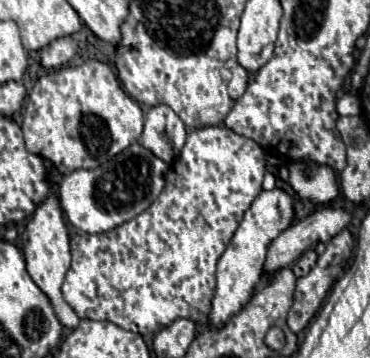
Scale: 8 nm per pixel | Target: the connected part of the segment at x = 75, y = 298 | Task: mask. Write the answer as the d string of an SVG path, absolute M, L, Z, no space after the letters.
M205 126L193 130L187 136L181 156L167 172L163 192L145 212L109 232L95 236L75 234L71 238L73 260L61 288L65 302L79 318L107 320L123 330L139 332L147 338L177 318L207 324L215 294L215 264L233 238L241 216L259 194L265 172L265 152L251 138L239 136L227 126Z

